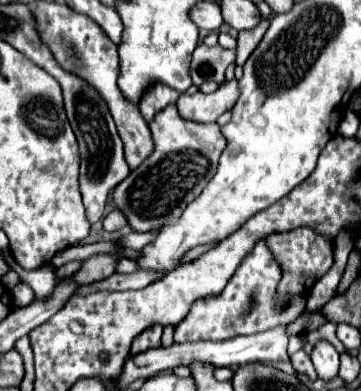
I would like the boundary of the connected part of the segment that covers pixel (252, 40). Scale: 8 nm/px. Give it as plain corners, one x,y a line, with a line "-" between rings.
263,19
255,29
249,29
249,31
241,31
239,33
239,37
237,37
237,65
243,65
249,59
249,55
253,53
253,49
263,39
267,27
269,27
269,21

